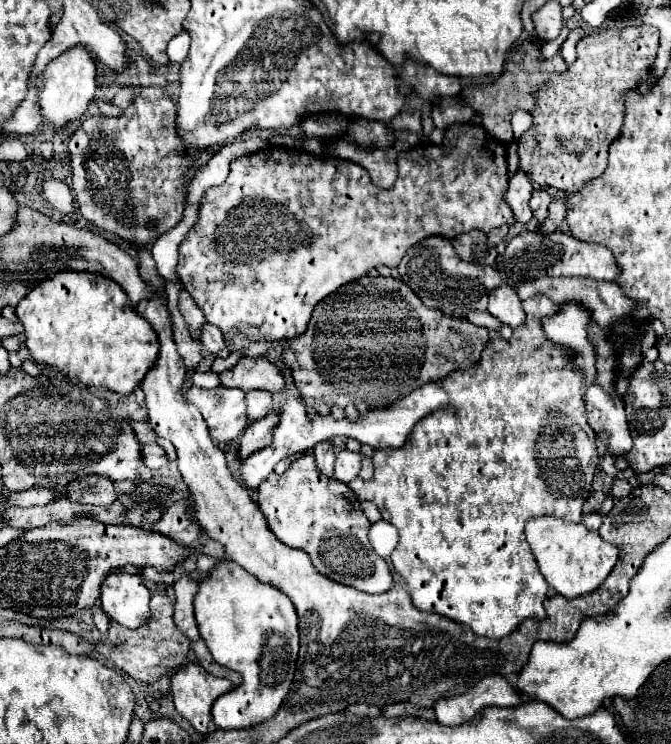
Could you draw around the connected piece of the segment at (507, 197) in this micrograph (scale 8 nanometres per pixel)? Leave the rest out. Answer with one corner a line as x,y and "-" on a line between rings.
518,171
510,177
510,185
504,193
504,201
510,205
516,223
528,223
532,219
532,209
528,205
532,191
534,191
532,181
524,171

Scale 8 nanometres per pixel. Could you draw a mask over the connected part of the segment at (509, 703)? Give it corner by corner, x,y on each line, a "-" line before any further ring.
484,677
476,683
476,687
468,689
460,695
440,697
434,705
436,721
442,725
460,725
470,721
484,707
516,707
522,703
522,695
514,691
514,687
502,677

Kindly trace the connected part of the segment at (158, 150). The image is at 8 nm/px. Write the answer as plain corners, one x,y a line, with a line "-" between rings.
130,87
136,93
134,103
124,111
124,117
90,117
84,125
70,137
70,153
72,153
72,171
74,171
74,191
76,203
82,217
94,223
100,231
112,233
140,253
140,269
142,277
150,277
154,285
164,287
164,279
158,275
156,265
152,261
152,243
168,229
172,229
182,219
184,211
184,187
188,177
192,175
192,159
178,157
174,145
178,145
178,137
174,133
174,117
176,103
164,89
158,87

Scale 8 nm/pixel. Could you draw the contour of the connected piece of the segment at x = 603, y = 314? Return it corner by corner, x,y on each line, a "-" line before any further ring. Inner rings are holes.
542,277
538,281
524,281
522,285
514,285
518,295
524,299
532,297
532,295
548,295
554,303
574,303
584,305
584,309
588,309
596,323
602,325
604,329
610,329
610,325
618,319
626,315
626,297
622,297
622,291
618,289
618,285
614,283
606,283
606,281
596,281
596,279
583,278
583,277
-
530,289
530,293
528,293

